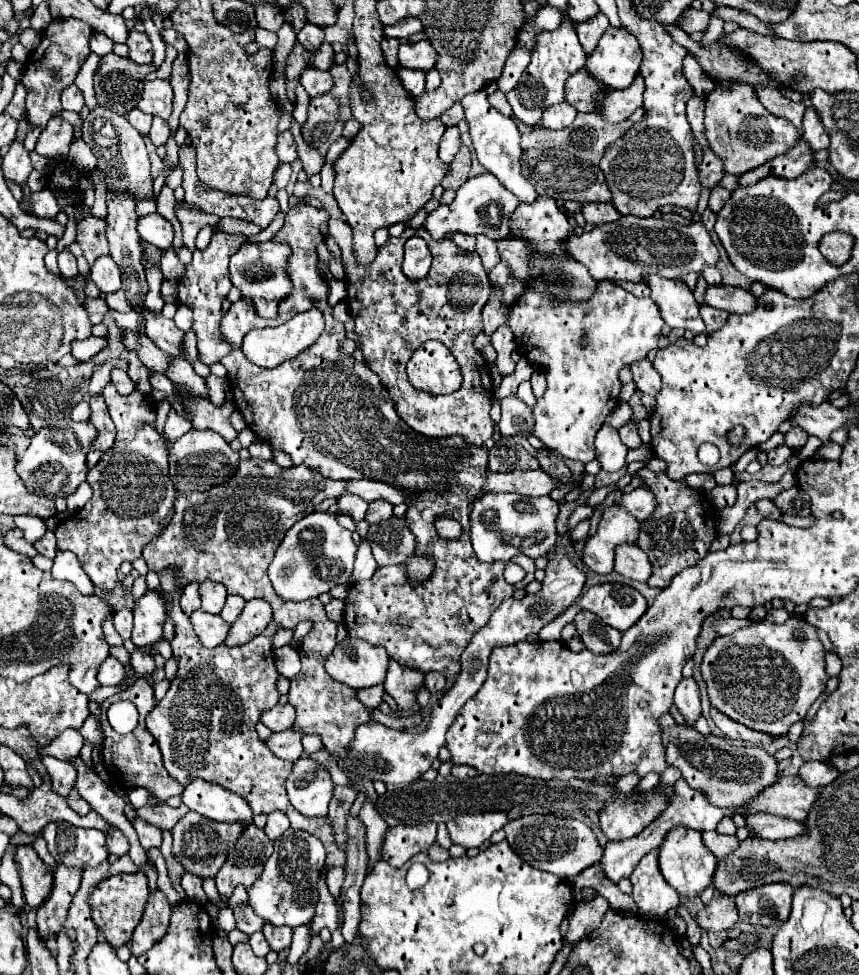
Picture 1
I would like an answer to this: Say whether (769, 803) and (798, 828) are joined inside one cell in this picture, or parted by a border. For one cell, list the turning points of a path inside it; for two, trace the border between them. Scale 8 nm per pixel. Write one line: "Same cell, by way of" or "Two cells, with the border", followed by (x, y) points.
Two cells, with the border (745, 818), (750, 815), (767, 813), (770, 815), (776, 815), (776, 817), (781, 817), (782, 819), (798, 820), (799, 822), (803, 822)

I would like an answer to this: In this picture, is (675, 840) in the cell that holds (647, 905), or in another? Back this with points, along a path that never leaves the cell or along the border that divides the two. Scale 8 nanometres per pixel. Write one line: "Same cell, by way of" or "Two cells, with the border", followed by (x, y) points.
Two cells, with the border (659, 848), (659, 866), (662, 870), (662, 875), (664, 875), (664, 879), (666, 879), (666, 881), (678, 892), (678, 895), (681, 898)

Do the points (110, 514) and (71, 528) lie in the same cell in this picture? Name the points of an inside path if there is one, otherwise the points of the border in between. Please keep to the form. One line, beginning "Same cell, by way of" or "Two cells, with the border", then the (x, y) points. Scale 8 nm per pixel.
Same cell, by way of (94, 530)

